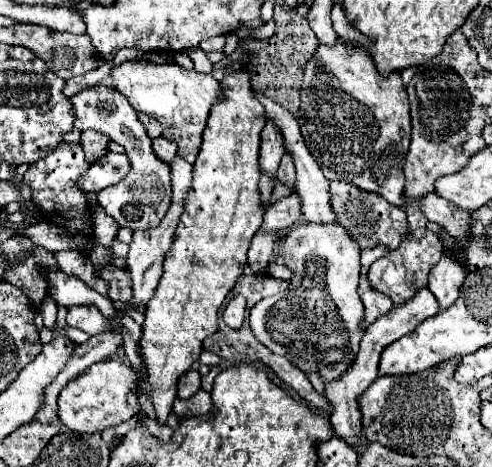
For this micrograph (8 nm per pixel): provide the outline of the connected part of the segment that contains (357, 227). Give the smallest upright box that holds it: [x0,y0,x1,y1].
[329,181,409,251]

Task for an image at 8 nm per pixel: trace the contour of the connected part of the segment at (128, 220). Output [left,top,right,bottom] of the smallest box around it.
[71,85,171,231]

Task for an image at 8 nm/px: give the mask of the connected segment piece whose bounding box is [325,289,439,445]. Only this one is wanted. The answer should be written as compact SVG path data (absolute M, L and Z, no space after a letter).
M421 289L405 305L395 305L389 313L385 313L385 317L377 319L375 323L371 323L365 329L363 339L361 339L361 345L359 345L357 359L353 361L349 373L345 373L345 377L339 377L337 381L333 381L333 385L325 385L325 397L333 403L333 413L331 413L329 421L331 421L333 431L335 431L337 437L345 439L349 445L355 445L359 441L359 433L361 433L361 411L357 407L357 397L377 379L381 351L389 343L393 343L393 341L409 335L421 321L425 321L425 319L429 319L429 317L433 317L437 313L439 313L437 299L433 297L433 293L429 289Z

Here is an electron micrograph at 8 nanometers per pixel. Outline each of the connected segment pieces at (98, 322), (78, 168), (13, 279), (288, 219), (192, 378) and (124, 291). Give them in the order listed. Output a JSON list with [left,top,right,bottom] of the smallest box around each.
[[67,305,109,335],[25,143,93,233],[1,235,57,311],[261,193,301,231],[179,369,201,399],[97,265,133,305]]

